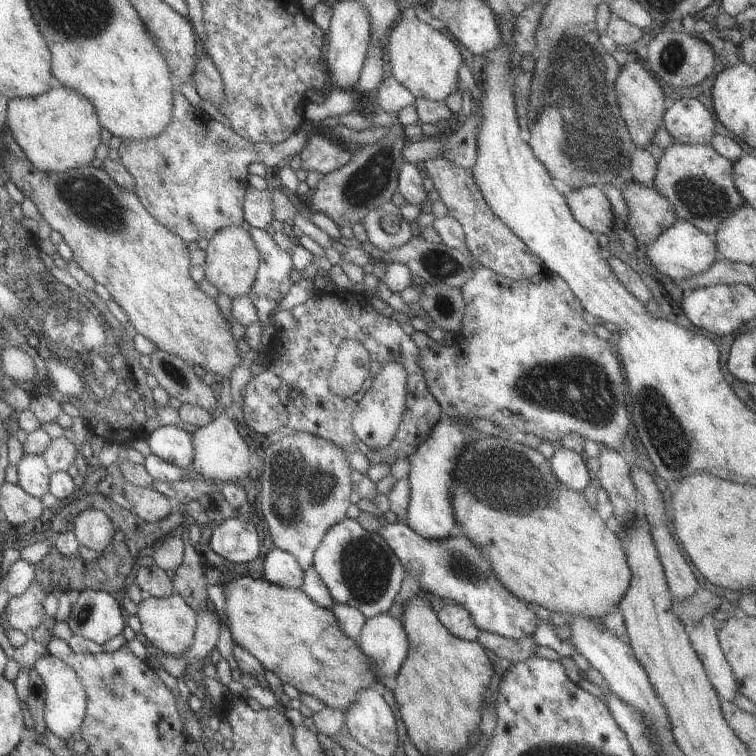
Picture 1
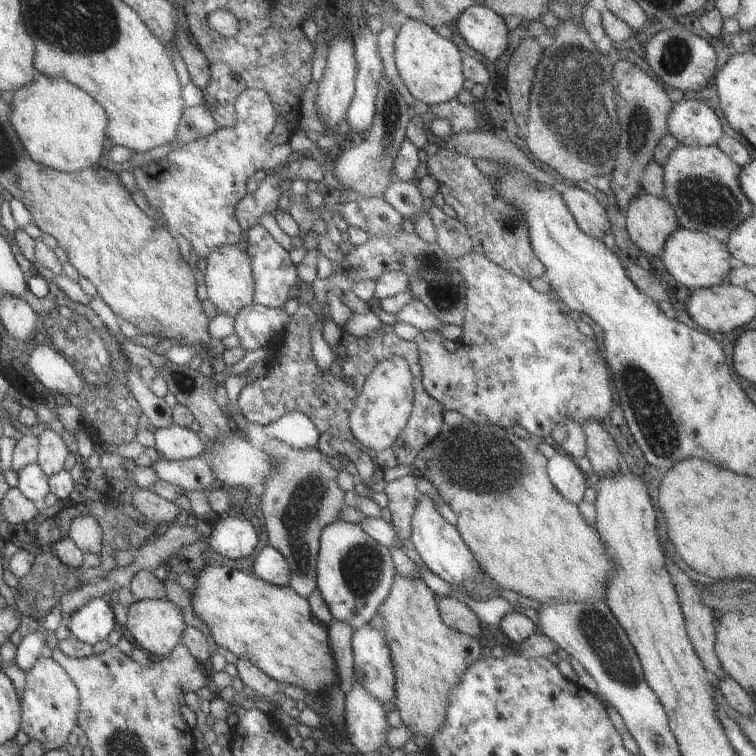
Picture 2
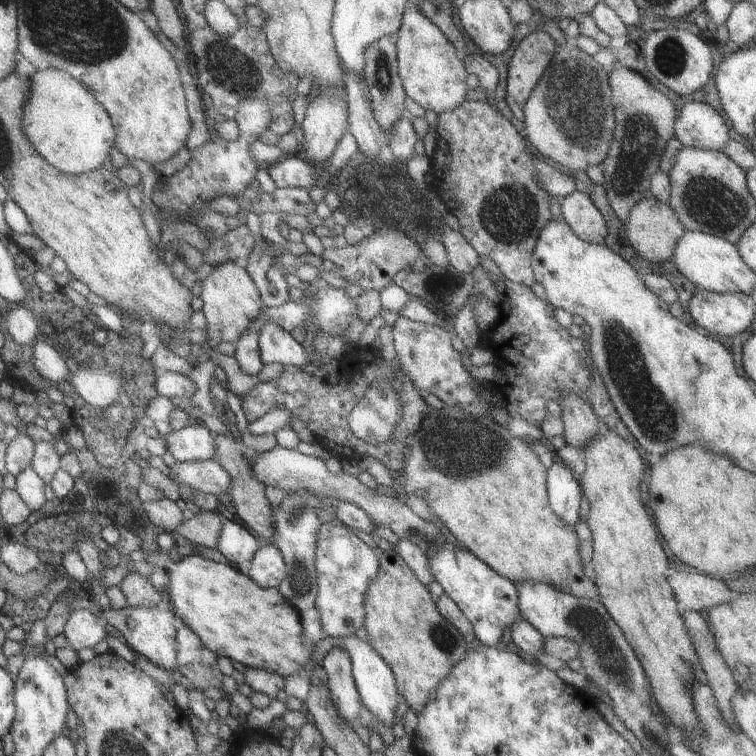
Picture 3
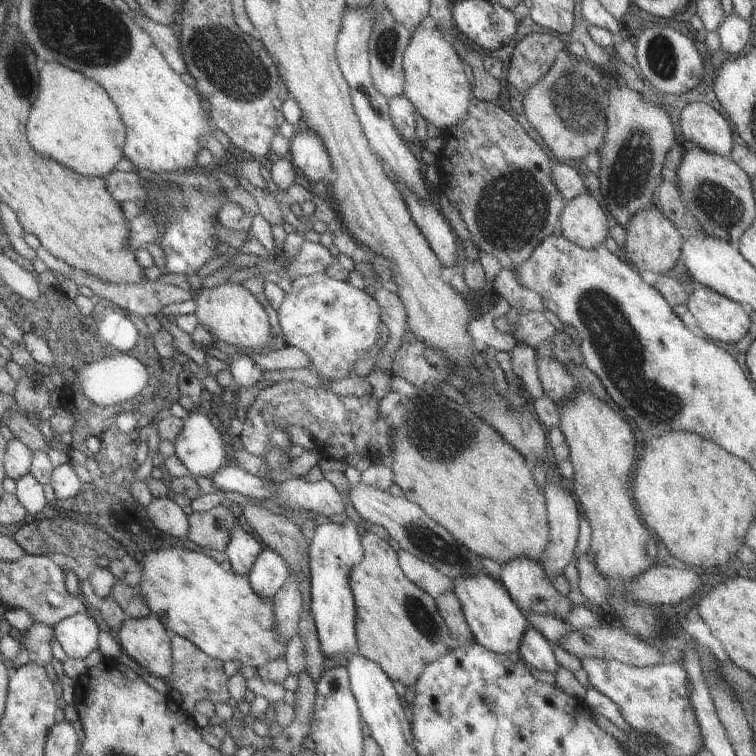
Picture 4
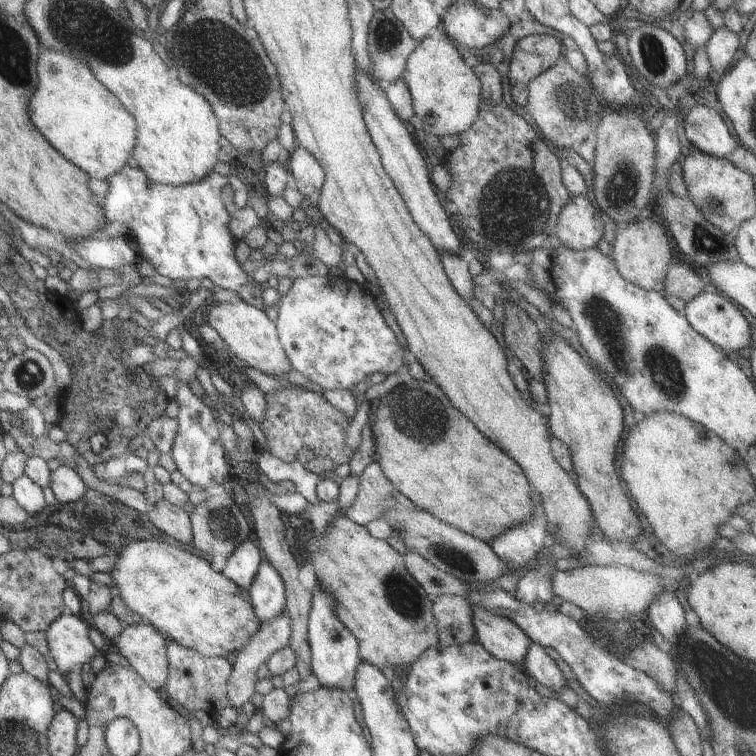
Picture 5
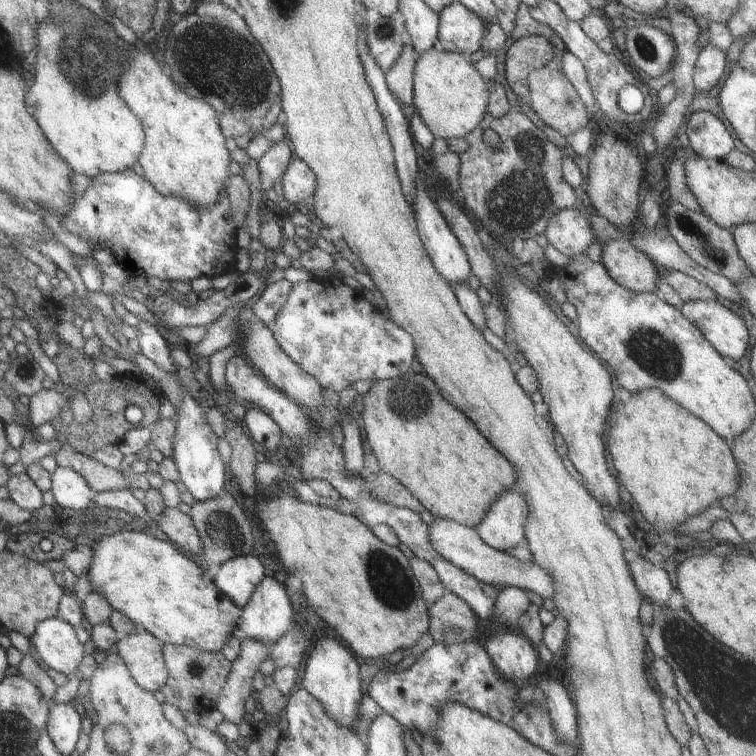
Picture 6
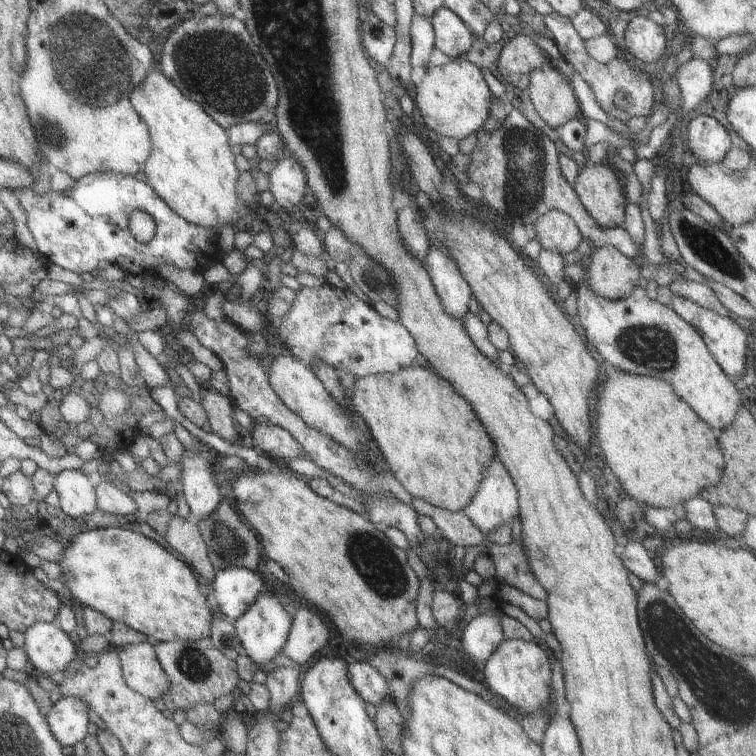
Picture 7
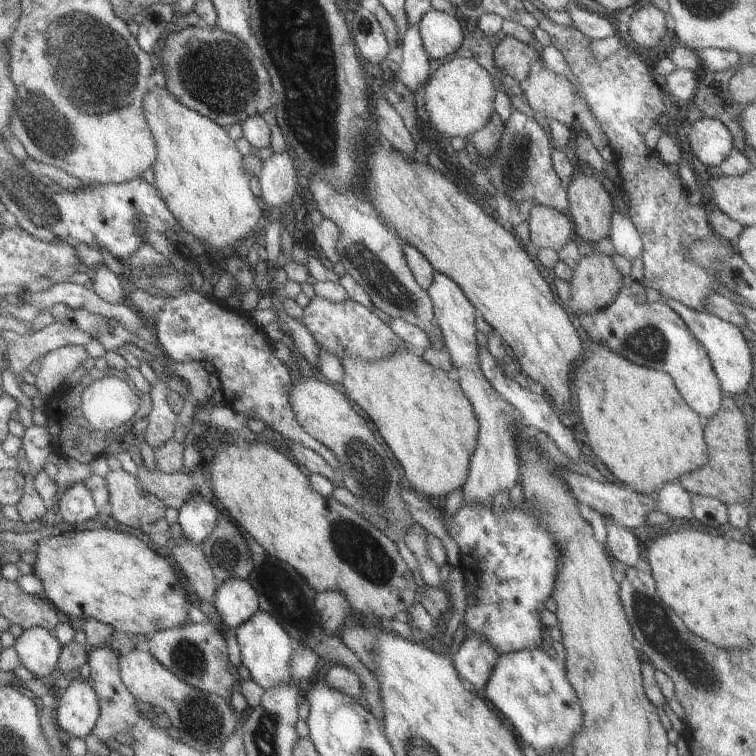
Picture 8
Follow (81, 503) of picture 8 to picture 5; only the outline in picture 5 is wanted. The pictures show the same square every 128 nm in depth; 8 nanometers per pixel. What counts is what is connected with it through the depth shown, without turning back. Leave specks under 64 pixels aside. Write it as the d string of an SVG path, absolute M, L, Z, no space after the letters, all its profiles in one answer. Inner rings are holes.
M61 464L51 472L48 487L57 503L69 504L85 496L86 486L69 465Z

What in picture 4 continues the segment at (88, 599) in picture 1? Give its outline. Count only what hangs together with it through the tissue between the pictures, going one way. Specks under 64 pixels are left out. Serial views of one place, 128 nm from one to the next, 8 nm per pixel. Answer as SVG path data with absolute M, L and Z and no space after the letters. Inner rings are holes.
M73 613L52 626L55 640L61 645L66 658L82 658L98 648L99 628L85 613Z

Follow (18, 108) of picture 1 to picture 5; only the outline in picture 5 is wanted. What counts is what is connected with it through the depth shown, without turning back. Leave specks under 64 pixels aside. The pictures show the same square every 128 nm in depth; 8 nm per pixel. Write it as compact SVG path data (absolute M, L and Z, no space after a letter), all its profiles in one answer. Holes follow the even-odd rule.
M53 49L38 50L36 58L36 89L28 102L28 117L35 130L74 167L87 173L90 179L106 179L117 172L129 158L134 143L133 117L101 86L91 71L76 58Z

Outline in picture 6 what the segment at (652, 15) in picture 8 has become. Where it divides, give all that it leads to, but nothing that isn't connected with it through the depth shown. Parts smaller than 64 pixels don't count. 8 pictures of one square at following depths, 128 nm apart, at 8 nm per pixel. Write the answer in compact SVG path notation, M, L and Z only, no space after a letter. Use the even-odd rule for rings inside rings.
M629 24L624 46L633 66L650 76L654 85L674 59L674 42L670 35L645 24Z

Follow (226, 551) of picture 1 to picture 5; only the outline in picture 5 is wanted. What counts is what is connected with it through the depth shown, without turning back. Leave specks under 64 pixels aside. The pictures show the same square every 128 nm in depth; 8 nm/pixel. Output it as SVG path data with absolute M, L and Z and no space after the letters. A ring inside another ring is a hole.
M249 537L244 541L241 540L241 544L231 551L220 573L227 580L247 590L261 561L261 552L254 543L253 537Z

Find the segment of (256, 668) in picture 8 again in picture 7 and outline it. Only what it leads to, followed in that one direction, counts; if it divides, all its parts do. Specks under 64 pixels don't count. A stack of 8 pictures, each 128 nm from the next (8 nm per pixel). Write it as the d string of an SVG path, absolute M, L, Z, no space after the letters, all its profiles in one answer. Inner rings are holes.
M261 591L251 606L233 622L235 634L243 652L258 666L266 663L273 664L274 658L280 654L282 646L292 623L292 617L285 607L267 591Z

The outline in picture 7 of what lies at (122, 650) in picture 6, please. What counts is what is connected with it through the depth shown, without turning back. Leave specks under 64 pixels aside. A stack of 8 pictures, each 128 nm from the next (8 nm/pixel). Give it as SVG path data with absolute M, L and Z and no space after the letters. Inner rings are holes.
M151 640L137 644L128 644L117 651L121 676L125 686L128 686L133 692L146 696L151 700L168 692L169 681L165 671L161 668L161 665L157 660L155 651L153 650L153 642Z

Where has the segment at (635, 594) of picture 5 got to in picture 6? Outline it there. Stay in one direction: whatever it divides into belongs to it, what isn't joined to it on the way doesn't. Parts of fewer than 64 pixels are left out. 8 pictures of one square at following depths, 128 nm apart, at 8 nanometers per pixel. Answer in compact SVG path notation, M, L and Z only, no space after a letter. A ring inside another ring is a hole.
M437 519L426 528L430 547L459 570L466 572L478 581L502 588L513 585L521 589L531 590L541 598L552 598L554 586L547 571L534 565L533 561L520 561L500 550L487 546L474 528L460 525L449 519Z

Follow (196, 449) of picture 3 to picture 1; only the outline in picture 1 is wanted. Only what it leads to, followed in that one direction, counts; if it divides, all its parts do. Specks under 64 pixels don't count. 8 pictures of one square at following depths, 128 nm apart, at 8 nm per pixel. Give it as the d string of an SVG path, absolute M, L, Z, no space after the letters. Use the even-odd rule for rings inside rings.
M159 425L146 435L150 453L180 469L189 468L192 461L190 430L182 425Z

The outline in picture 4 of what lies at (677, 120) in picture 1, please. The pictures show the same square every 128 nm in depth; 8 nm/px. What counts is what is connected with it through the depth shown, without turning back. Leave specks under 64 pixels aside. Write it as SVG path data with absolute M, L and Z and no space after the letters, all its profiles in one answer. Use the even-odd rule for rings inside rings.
M691 102L681 110L679 130L685 141L724 157L735 143L727 120L710 105L699 102Z

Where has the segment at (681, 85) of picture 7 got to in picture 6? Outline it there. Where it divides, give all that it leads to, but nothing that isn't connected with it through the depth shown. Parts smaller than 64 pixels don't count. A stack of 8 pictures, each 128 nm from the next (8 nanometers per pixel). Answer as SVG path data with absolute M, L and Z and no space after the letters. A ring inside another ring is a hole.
M705 45L694 62L691 75L692 85L696 92L707 92L709 86L713 86L723 70L725 70L725 51L711 45Z

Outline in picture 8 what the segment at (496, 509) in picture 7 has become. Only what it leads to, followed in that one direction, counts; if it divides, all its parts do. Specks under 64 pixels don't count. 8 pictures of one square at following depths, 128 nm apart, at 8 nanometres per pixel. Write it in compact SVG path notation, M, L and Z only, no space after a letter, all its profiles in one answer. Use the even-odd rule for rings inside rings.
M433 271L433 278L426 288L432 304L433 322L440 330L442 348L449 354L454 366L452 375L456 378L463 394L473 407L478 433L476 445L471 453L468 475L461 487L462 502L467 505L491 505L497 492L511 490L518 480L518 454L516 432L518 412L510 404L501 400L491 385L485 380L478 367L478 346L475 342L474 308L453 279L443 273Z

